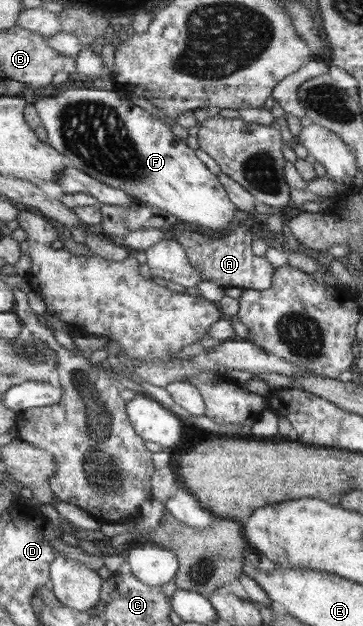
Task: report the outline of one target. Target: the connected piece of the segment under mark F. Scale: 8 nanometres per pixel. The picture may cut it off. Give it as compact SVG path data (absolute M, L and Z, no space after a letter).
M78 84L56 96L43 96L34 104L47 132L48 142L68 157L68 166L78 167L108 186L124 190L140 203L151 204L178 217L180 222L196 224L207 232L222 235L230 230L236 220L236 208L229 192L221 184L218 175L196 156L196 152L177 137L169 125L136 106L131 98L125 98L114 88L98 90L88 84Z

